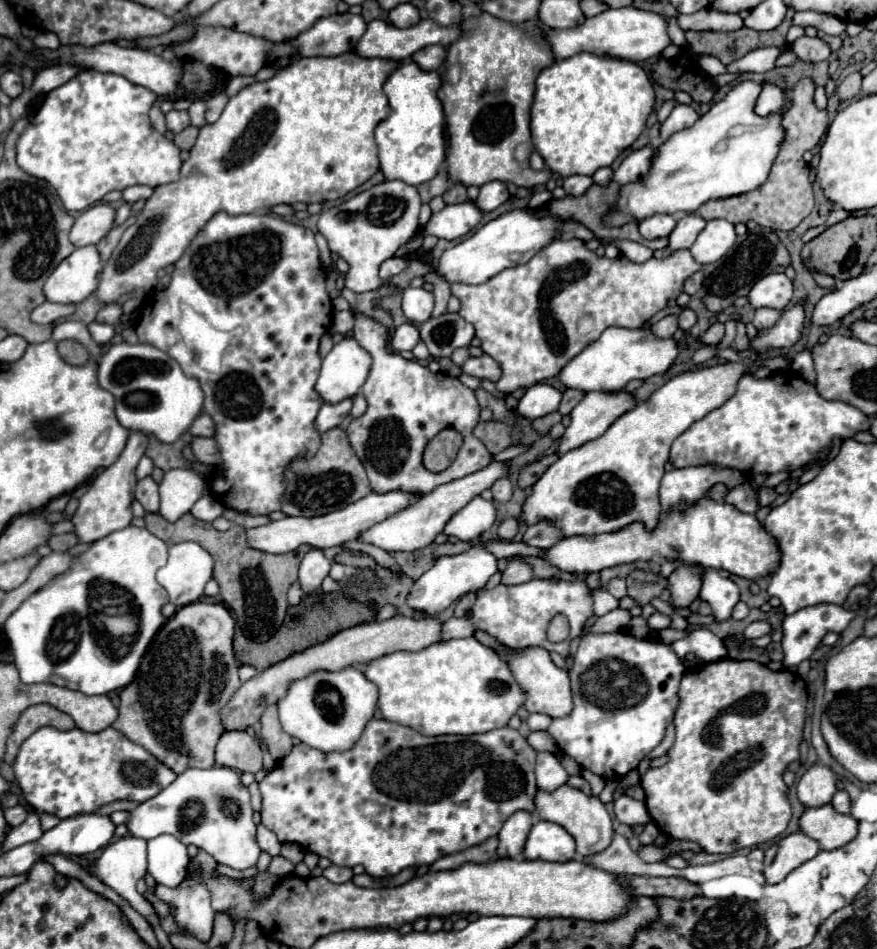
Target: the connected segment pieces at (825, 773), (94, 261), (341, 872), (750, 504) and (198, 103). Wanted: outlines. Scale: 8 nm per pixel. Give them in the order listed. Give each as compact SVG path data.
M813 764L797 784L797 798L805 808L829 804L835 792L835 774L821 764Z
M97 246L77 248L47 278L43 288L47 300L61 304L83 302L97 290L101 270L103 262Z
M329 866L323 870L323 876L329 880L329 882L335 882L335 884L343 884L343 882L349 882L353 878L353 870L351 868L339 868L339 866Z
M741 484L741 486L735 486L727 492L727 496L723 498L723 502L735 506L739 512L745 512L745 514L755 514L757 512L757 490L751 486L751 484Z
M193 100L191 108L189 108L189 116L191 116L191 124L201 128L205 124L205 102L203 100Z

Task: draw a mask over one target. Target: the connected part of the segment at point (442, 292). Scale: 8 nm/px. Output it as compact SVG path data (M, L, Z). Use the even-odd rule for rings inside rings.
M425 274L425 280L429 284L433 284L433 294L435 294L435 310L433 310L433 316L441 316L447 310L447 300L451 296L449 284L445 280L439 280L439 276L435 276L435 274Z

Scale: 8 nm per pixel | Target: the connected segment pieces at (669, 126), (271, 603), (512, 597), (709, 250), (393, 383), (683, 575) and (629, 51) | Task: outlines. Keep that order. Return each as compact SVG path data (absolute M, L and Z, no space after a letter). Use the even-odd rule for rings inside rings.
M679 104L673 108L673 112L669 114L669 118L663 122L661 126L661 142L667 142L669 136L673 136L675 132L683 130L683 128L691 128L697 122L697 112L687 106L687 104Z
M145 514L145 526L151 534L159 536L165 542L173 540L191 540L203 546L215 560L213 578L217 580L221 592L221 602L233 610L237 616L237 624L249 640L265 642L269 640L277 628L281 626L287 614L287 590L297 580L297 570L305 554L311 550L309 546L301 546L295 552L287 554L265 554L253 548L247 548L243 540L243 528L233 526L227 532L215 530L209 522L195 520L191 514L181 516L177 522L167 522L159 514Z
M531 580L527 584L519 584L515 588L507 588L499 584L491 590L481 590L477 594L477 602L471 610L471 616L465 618L451 618L443 624L441 642L451 638L469 638L475 630L483 630L497 638L503 646L513 650L523 650L529 646L541 646L545 650L555 650L563 658L569 654L569 644L577 638L585 626L585 622L593 616L593 598L585 582L551 582L551 580ZM555 614L565 614L571 624L571 636L559 644L547 640L547 624Z
M709 220L691 246L691 254L699 264L711 264L723 258L735 244L735 228L727 220Z
M355 316L353 338L371 354L373 364L365 384L361 386L361 394L367 398L369 408L363 416L349 422L347 436L367 470L373 492L385 494L401 490L409 494L429 494L437 486L465 478L493 462L485 444L471 434L481 412L471 388L467 388L459 378L451 378L443 372L433 374L419 362L405 360L401 354L391 352L387 344L387 330L367 316ZM443 428L455 428L463 434L465 442L455 462L447 470L433 474L423 468L421 456L427 442Z
M681 564L677 570L667 578L669 592L671 592L671 604L675 608L689 608L691 602L699 596L701 588L701 566L689 566Z
M609 8L597 16L587 18L583 24L575 28L545 30L543 38L549 42L555 60L563 60L579 52L591 52L599 56L613 56L613 58L639 62L639 60L647 60L651 56L661 54L661 50L671 44L663 16L655 12L637 10L637 8L619 8L619 10Z

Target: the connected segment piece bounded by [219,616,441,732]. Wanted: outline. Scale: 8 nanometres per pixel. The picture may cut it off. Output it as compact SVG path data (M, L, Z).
M393 616L383 622L365 622L365 624L341 630L335 636L331 636L329 640L315 644L303 652L295 652L289 658L263 670L259 676L253 676L251 680L241 684L241 688L233 694L233 698L227 702L227 706L223 706L219 710L219 720L225 728L225 732L247 730L261 718L261 714L267 706L277 704L287 694L291 682L301 680L313 672L319 672L319 670L339 672L339 670L351 668L351 666L365 666L375 658L381 658L381 656L387 656L387 654L393 654L399 650L423 650L439 640L439 628L441 628L441 624L435 618L413 620L413 618L405 618L405 616Z

